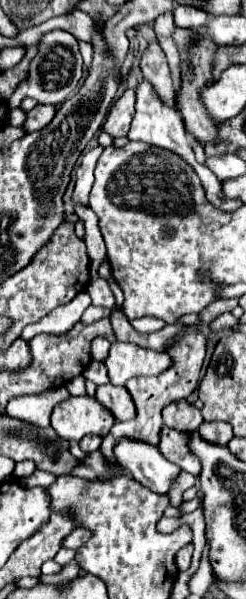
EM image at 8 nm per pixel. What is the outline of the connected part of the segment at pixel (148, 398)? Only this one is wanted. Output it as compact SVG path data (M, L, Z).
M185 332L185 334L181 334L177 338L177 342L167 352L169 352L169 356L173 356L173 360L177 360L177 366L169 368L169 372L163 372L159 376L141 376L141 378L133 378L133 380L129 380L125 384L125 388L133 396L133 402L135 402L135 408L137 408L137 416L133 420L129 420L129 422L115 422L111 432L103 438L101 452L105 454L107 460L115 462L113 444L121 436L129 436L129 438L143 440L143 442L149 442L149 444L157 446L159 432L161 432L161 426L163 426L161 410L167 404L171 404L171 402L187 398L197 388L197 384L199 384L199 370L201 370L203 358L205 358L205 336L199 334L199 332Z

